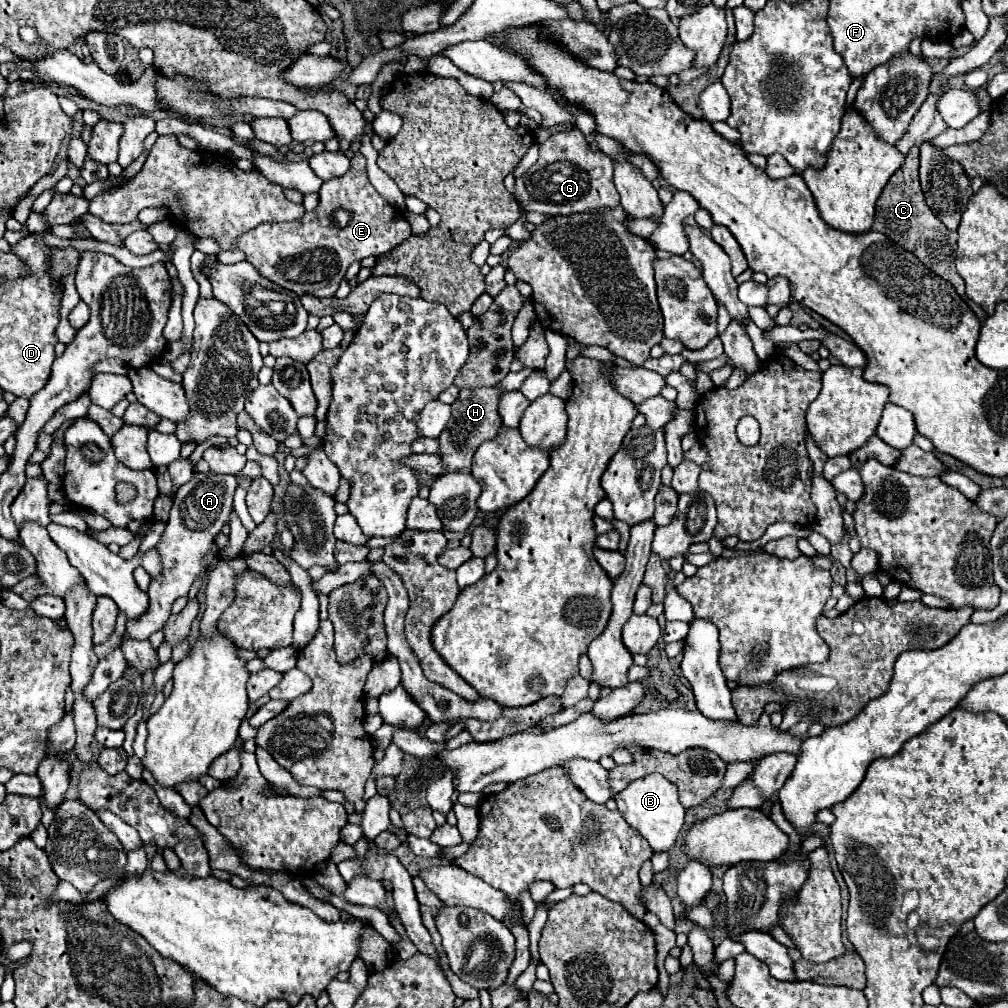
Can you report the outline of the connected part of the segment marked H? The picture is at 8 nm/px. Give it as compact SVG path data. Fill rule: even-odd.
M498 386L460 390L460 396L452 404L452 420L448 422L448 428L444 428L444 432L438 436L438 440L440 440L438 458L442 460L444 474L470 472L470 464L472 464L472 456L474 456L476 448L482 442L492 440L492 436L496 436L496 432L502 428L498 404L500 404L500 396L504 396L504 392L506 390L502 390Z

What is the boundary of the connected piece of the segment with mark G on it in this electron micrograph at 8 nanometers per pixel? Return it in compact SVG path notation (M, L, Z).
M566 130L550 136L540 144L538 162L526 170L514 184L514 198L526 212L538 212L546 216L574 214L586 210L598 210L604 206L618 206L620 196L612 182L612 160L602 150L590 150L590 142L578 130Z

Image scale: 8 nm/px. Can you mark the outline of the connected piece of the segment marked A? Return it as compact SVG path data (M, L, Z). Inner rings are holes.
M196 472L190 482L178 488L176 500L170 510L170 518L166 522L166 532L162 534L158 542L158 552L162 556L162 578L150 582L148 598L150 598L150 610L138 618L126 624L126 634L138 640L146 640L152 632L162 630L170 616L170 608L176 598L186 596L192 582L206 570L206 564L202 562L202 556L208 552L210 544L214 542L214 536L222 530L224 524L228 524L228 516L232 510L232 496L238 482L236 476L224 476L214 472Z

